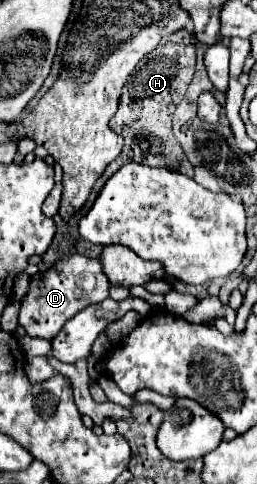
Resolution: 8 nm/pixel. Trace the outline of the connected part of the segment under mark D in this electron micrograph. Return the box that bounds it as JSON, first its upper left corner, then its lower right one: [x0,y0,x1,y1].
[19,255,109,339]

